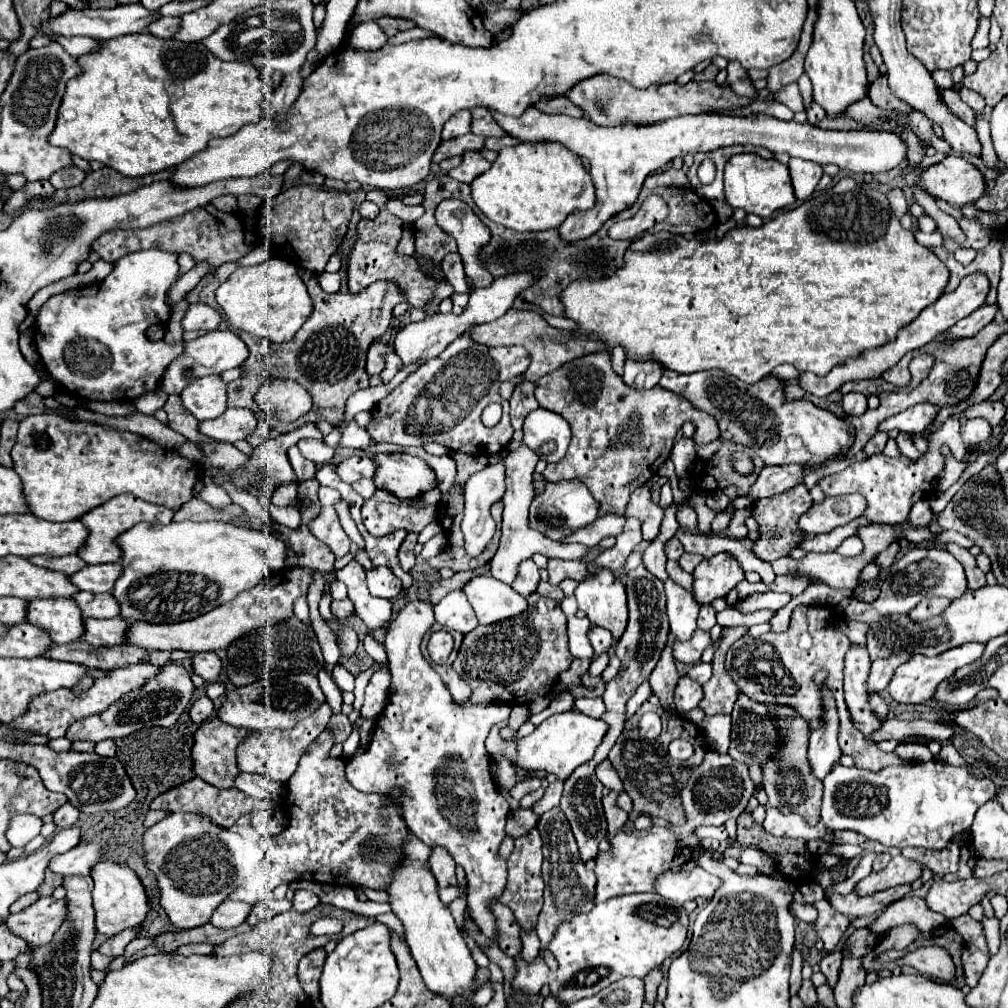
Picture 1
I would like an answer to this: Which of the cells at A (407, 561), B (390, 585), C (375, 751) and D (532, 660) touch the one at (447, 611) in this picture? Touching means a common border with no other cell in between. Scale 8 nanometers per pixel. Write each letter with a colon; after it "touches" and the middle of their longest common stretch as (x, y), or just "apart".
A: apart
B: apart
C: touches (434, 613)
D: touches (472, 630)

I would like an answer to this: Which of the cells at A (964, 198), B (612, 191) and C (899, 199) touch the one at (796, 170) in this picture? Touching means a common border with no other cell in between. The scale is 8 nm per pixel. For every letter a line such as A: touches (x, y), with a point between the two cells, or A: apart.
A: apart
B: touches (806, 160)
C: apart

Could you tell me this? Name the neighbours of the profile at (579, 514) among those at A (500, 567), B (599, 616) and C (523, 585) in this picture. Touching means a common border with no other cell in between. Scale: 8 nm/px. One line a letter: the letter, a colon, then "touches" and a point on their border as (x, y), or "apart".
A: touches (538, 530)
B: apart
C: apart

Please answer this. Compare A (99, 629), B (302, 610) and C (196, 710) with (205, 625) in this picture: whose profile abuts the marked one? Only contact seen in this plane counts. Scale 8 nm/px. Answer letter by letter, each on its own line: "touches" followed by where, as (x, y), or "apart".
A: touches (125, 632)
B: touches (295, 601)
C: apart

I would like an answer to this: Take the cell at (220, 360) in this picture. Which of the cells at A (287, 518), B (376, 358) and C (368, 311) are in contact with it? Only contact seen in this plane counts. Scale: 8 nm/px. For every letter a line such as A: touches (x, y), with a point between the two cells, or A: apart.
A: apart
B: apart
C: touches (245, 344)

